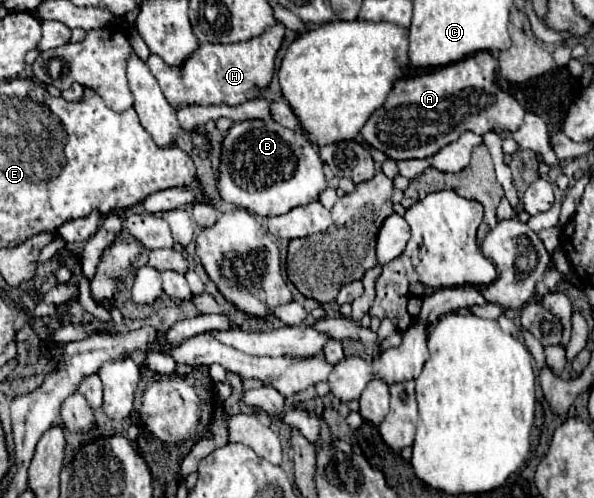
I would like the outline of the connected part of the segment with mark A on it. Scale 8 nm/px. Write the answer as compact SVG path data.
M482 50L460 62L436 68L428 74L414 76L414 78L400 78L394 82L386 102L368 118L368 122L364 124L360 134L372 148L382 150L388 158L410 160L410 158L434 156L440 148L454 142L466 130L476 132L476 134L486 134L490 130L516 132L522 126L524 108L514 102L514 96L510 96L498 88L498 84L494 82L496 66L498 66L498 60L490 52Z

